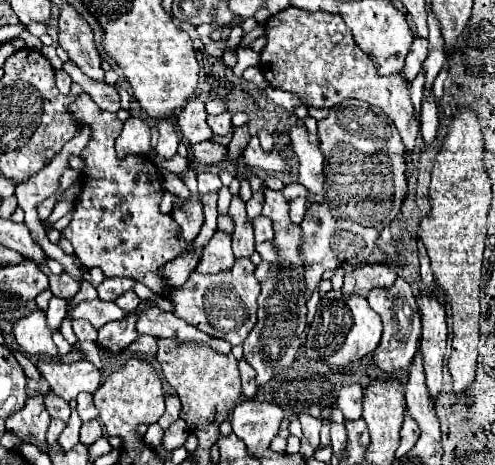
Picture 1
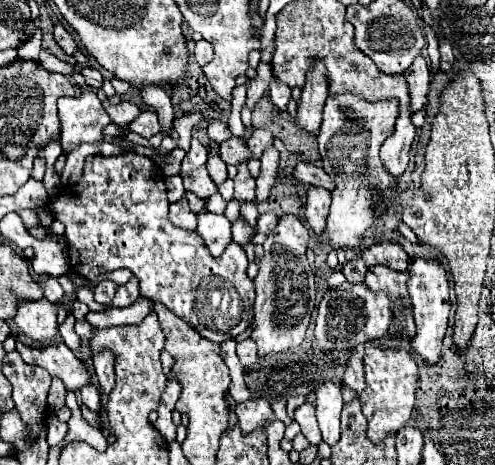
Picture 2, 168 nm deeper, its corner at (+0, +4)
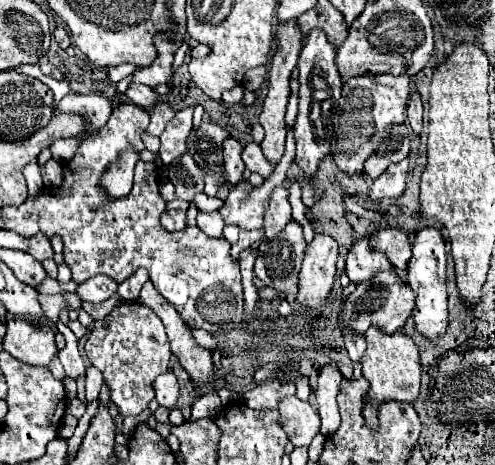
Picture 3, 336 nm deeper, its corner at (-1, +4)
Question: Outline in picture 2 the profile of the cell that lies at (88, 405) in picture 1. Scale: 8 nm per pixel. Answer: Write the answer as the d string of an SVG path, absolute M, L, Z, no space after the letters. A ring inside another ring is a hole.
M87 384L81 388L81 398L83 398L83 404L89 406L91 410L99 412L99 406L101 406L101 400L99 400L99 392L97 392L97 386L95 384Z

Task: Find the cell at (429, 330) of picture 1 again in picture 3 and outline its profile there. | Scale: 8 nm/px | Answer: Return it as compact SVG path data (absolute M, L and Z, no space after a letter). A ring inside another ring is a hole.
M424 228L414 236L414 248L412 258L408 262L408 286L416 294L416 306L414 306L414 322L416 330L430 338L432 342L438 342L438 338L444 336L448 328L448 292L446 292L446 248L444 238L436 228Z

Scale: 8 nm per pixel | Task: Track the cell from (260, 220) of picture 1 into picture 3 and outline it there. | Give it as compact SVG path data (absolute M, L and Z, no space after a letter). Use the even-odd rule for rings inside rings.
M278 186L270 196L270 206L264 214L264 230L266 238L276 236L284 226L292 220L292 208L288 202L288 190L284 186Z

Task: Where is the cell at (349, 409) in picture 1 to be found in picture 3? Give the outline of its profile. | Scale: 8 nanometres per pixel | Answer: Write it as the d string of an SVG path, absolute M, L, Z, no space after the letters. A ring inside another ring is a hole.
M344 332L344 344L346 344L350 360L360 362L366 352L366 340L362 336L356 336L354 332Z

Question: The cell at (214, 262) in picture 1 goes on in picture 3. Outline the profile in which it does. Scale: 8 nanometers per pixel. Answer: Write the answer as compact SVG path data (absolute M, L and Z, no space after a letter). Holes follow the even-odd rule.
M200 212L198 214L198 228L210 236L210 238L222 238L222 230L224 230L224 220L220 216L220 212L212 212L212 214L206 214L206 212Z

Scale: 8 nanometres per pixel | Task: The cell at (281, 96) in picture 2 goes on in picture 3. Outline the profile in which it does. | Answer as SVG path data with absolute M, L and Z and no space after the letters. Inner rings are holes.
M286 127L285 152L275 167L273 174L262 186L252 186L248 180L242 180L232 186L220 214L226 224L238 224L244 230L262 228L264 212L268 208L268 200L274 188L278 188L286 178L286 168L295 159L296 148L293 129Z

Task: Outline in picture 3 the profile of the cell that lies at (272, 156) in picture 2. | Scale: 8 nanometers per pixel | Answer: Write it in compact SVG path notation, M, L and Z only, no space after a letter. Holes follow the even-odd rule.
M290 20L286 24L282 24L278 28L278 40L280 40L280 48L270 64L270 76L268 76L268 94L264 98L264 110L260 114L260 124L264 126L266 130L266 136L260 144L266 160L276 166L284 154L284 140L286 140L286 120L284 120L284 114L286 114L286 106L288 106L288 98L290 98L290 72L292 68L296 66L298 62L298 54L300 54L300 34L296 32L296 20Z

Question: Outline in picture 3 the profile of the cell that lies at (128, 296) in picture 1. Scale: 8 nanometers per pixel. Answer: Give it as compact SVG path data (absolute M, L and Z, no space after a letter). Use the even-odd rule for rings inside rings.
M140 268L130 278L126 278L124 282L118 284L118 296L124 300L134 300L140 294L140 288L144 286L144 282L148 282L148 272L144 272L144 268Z

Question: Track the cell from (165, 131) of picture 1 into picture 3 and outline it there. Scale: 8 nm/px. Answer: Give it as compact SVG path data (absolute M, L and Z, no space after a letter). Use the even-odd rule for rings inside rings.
M132 84L126 90L126 96L128 96L128 100L132 104L136 104L136 106L140 106L144 110L150 110L160 102L160 96L156 94L156 90L150 88L150 86L144 86L144 84Z

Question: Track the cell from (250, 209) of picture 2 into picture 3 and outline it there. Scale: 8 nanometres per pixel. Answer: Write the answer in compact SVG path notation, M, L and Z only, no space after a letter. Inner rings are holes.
M240 230L238 242L232 246L232 256L240 256L242 250L248 250L256 240L261 240L264 236L264 230Z

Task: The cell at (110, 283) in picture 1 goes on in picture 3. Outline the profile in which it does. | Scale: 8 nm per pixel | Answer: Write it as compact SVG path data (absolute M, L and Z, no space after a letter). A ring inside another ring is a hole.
M94 276L92 280L86 280L84 284L80 284L76 294L82 300L86 300L86 302L100 304L100 302L112 298L116 294L116 288L118 288L118 284L112 278L108 278L108 276Z

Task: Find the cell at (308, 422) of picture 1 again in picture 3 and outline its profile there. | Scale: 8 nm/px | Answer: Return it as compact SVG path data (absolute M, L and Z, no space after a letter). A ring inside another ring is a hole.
M296 396L284 398L278 406L284 430L288 432L288 438L294 446L308 446L312 438L320 430L320 416L318 412L308 404L298 400Z

